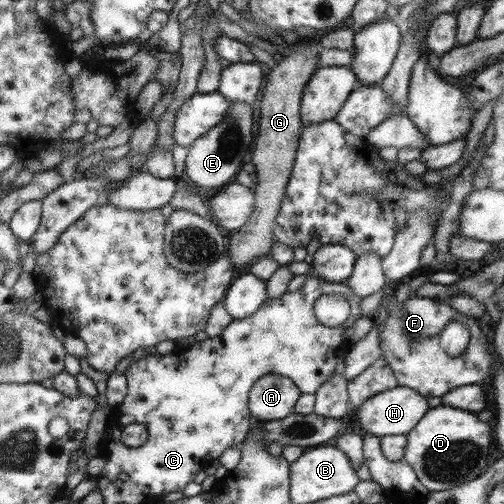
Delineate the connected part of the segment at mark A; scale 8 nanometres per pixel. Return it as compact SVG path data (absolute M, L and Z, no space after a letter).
M268 374L265 377L258 378L249 392L250 416L253 421L257 422L281 420L294 412L294 405L298 402L301 394L302 391L298 389L296 384L283 375Z

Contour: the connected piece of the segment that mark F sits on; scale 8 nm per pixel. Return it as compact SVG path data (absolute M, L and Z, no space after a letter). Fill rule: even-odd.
M413 295L399 303L394 298L386 310L387 318L381 324L374 323L377 324L380 357L391 369L397 386L405 386L419 391L419 394L437 398L458 386L483 384L485 378L490 378L491 358L487 354L487 337L473 317L457 313L448 300ZM451 321L460 322L470 330L468 347L455 358L447 356L438 345L441 329Z

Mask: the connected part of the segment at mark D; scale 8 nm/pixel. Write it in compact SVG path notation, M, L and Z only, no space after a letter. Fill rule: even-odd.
M443 404L431 407L421 421L406 434L402 461L411 466L417 481L427 491L440 492L479 477L487 466L491 444L489 426L473 413Z

